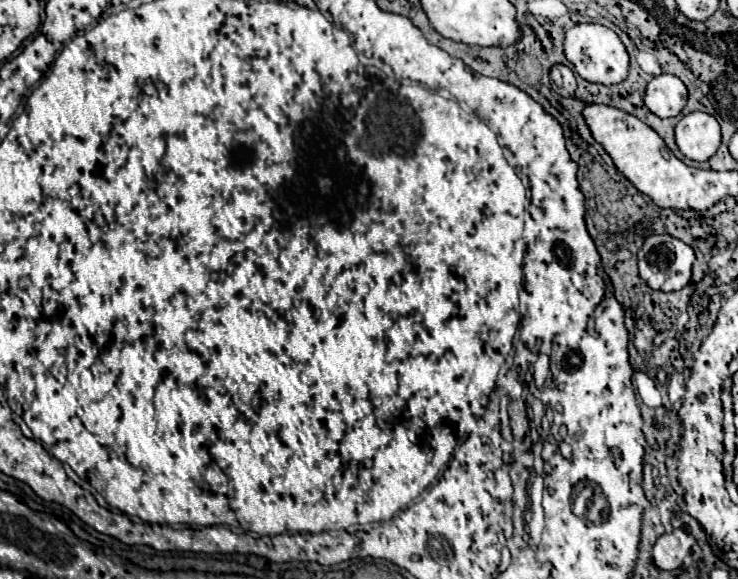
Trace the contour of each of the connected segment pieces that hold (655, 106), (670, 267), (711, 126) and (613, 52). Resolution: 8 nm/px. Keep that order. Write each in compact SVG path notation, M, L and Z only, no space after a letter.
M659 74L647 84L643 102L655 116L671 118L671 116L677 116L685 106L687 88L677 76Z
M653 234L643 242L637 260L639 278L649 288L673 292L689 284L695 254L691 246L669 234Z
M691 112L677 122L675 142L683 156L703 162L717 152L721 144L721 130L713 116L705 112Z
M575 24L565 34L563 50L565 50L567 60L573 64L575 72L581 78L589 80L589 82L599 82L599 84L611 86L611 84L623 82L625 76L627 76L629 56L625 52L623 42L619 40L619 36L613 30L609 30L607 26L601 26L601 24Z

